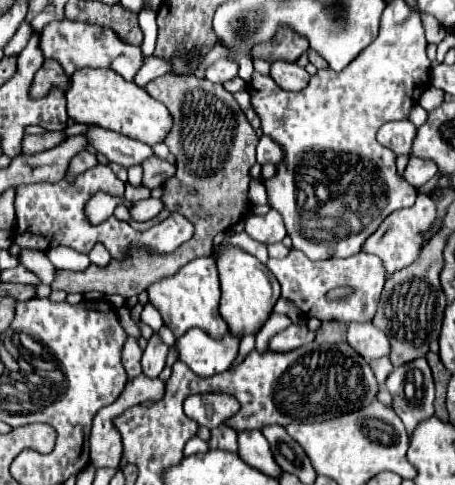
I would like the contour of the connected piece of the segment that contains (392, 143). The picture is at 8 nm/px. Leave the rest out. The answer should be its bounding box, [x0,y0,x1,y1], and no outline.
[377,119,415,155]

